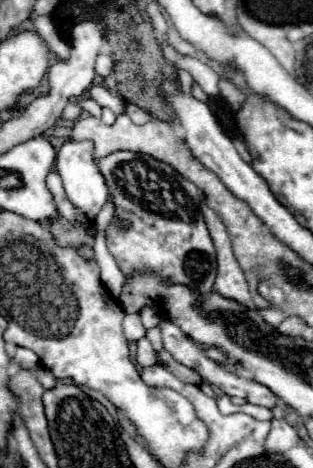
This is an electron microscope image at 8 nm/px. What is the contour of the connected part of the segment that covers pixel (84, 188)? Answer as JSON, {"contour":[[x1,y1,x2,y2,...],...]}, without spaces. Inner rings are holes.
{"contour":[[90,140,64,142,62,148,58,150,58,156,56,156,56,170,62,176,64,190,70,198,70,202,78,210,84,210,84,214,92,214,92,218,96,218,96,214,100,212,100,208,108,200,108,186,106,186,106,180,98,168,98,160,94,156,94,142,90,142]]}

